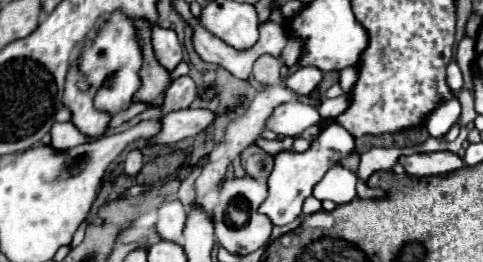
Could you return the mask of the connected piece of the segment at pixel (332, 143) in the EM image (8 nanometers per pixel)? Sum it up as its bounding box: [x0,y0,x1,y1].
[260,122,356,226]

